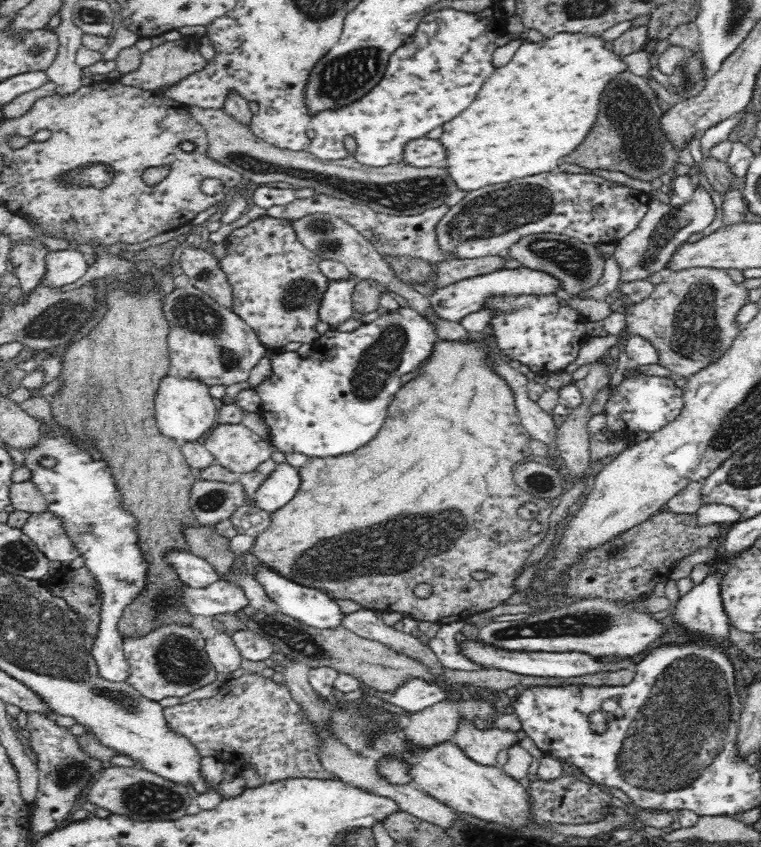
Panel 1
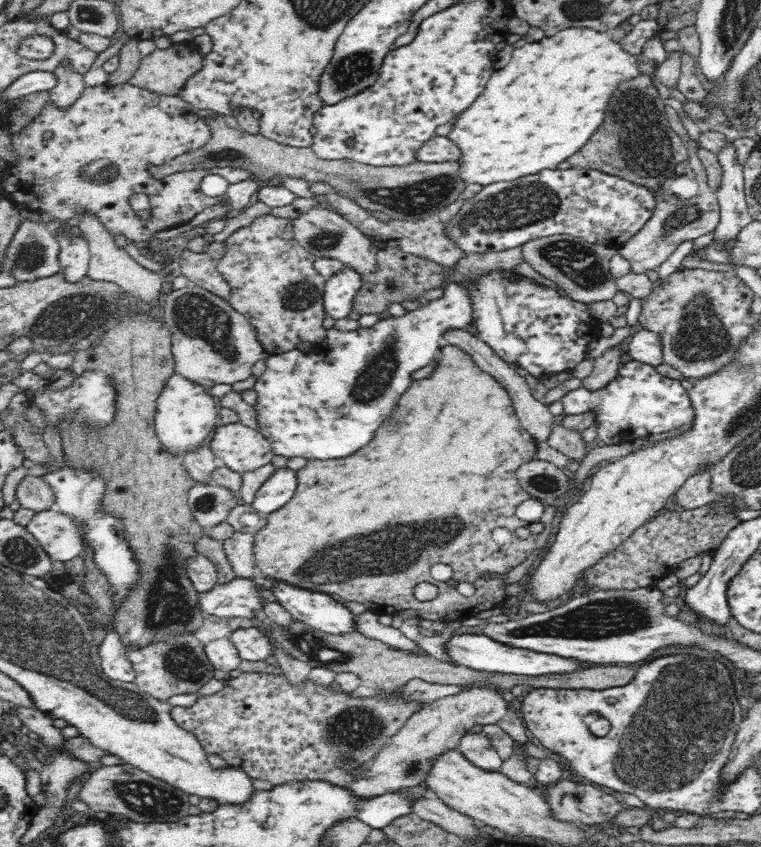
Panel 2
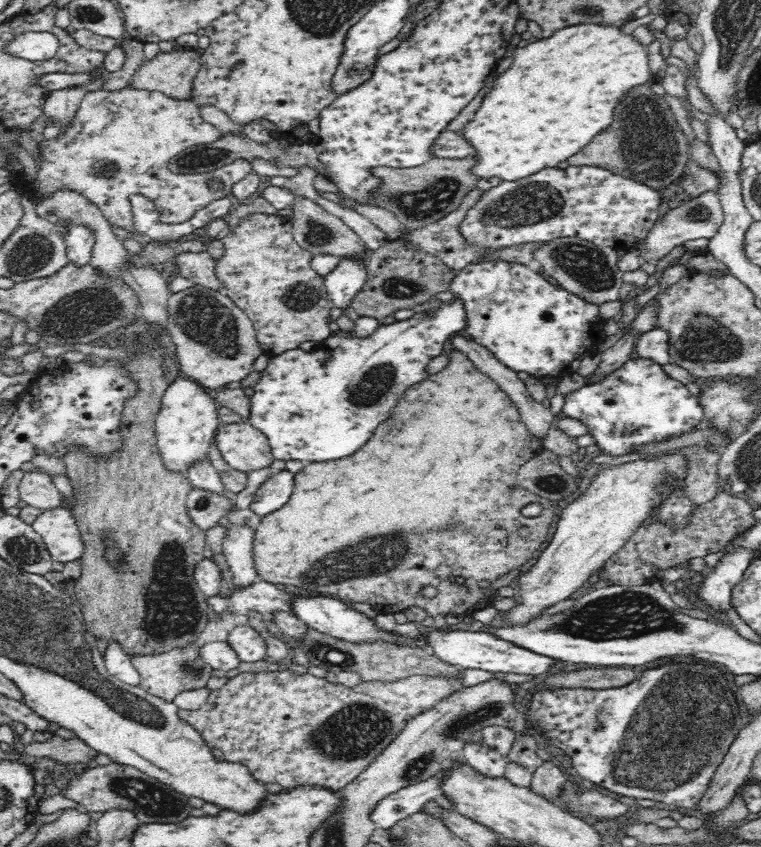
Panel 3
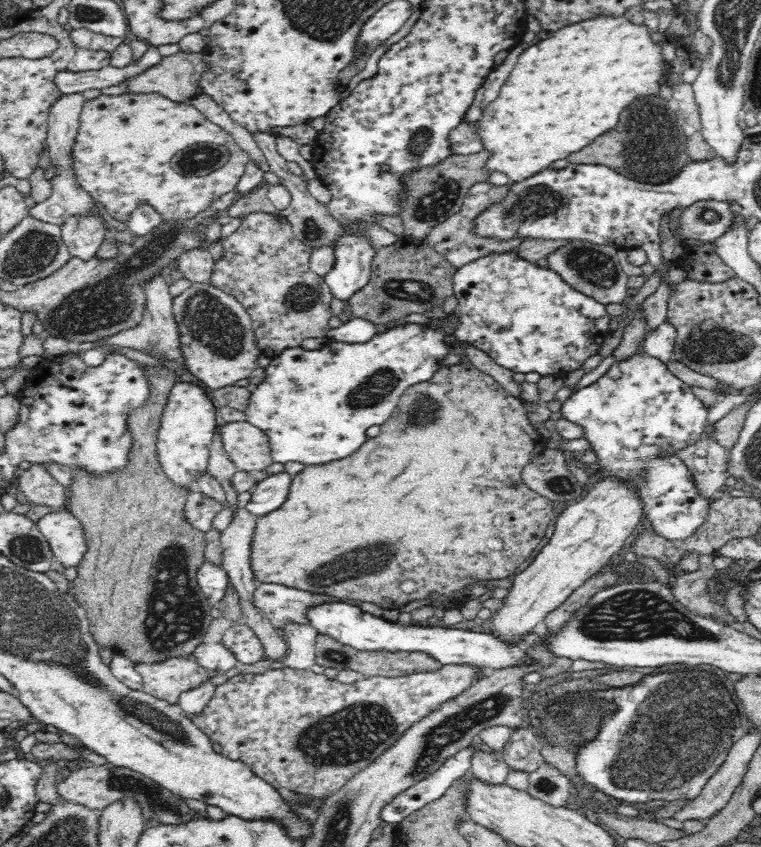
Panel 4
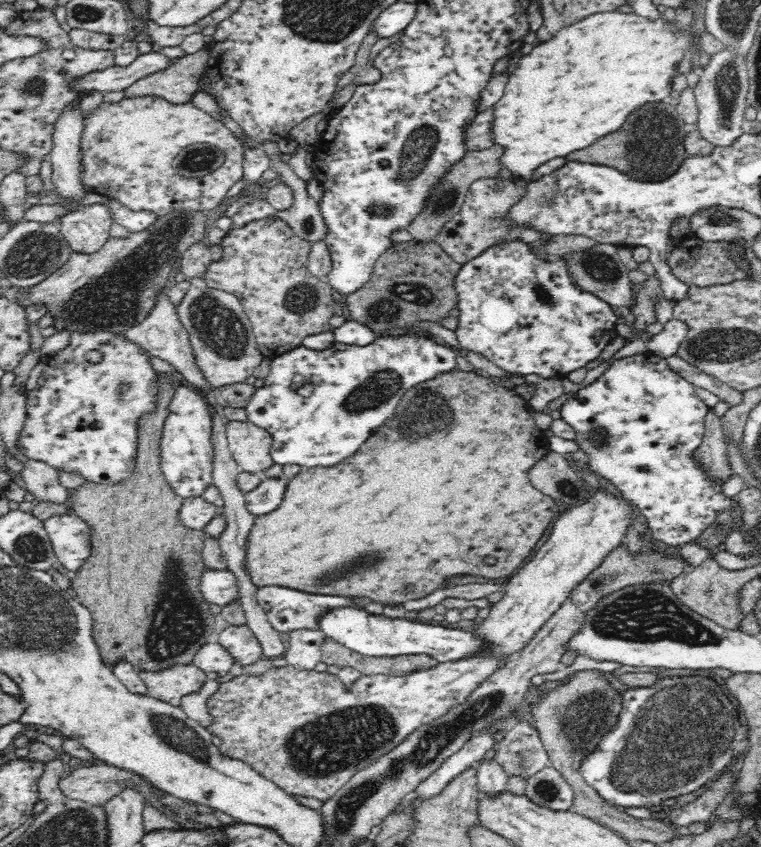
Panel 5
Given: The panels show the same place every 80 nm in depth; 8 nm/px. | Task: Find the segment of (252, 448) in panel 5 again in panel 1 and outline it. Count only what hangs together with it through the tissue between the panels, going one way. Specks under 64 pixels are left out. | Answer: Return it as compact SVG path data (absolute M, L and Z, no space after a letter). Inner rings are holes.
M242 423L217 424L203 444L214 455L216 464L240 475L256 470L274 452L270 441Z

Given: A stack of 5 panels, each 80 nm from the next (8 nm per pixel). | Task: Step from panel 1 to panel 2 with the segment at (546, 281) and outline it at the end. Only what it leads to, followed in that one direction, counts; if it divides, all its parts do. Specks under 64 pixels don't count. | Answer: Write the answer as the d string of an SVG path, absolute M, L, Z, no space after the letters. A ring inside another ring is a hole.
M450 281L444 288L442 297L428 302L424 307L407 312L404 316L400 316L400 318L396 318L392 315L390 318L380 319L378 324L374 324L374 326L370 328L358 327L354 331L342 332L333 328L328 329L324 340L319 341L315 344L315 347L309 351L295 349L291 352L284 352L284 354L268 356L265 359L266 371L257 379L253 388L256 390L258 398L258 402L256 402L253 407L256 410L257 429L260 431L260 434L266 437L266 440L269 442L276 456L284 456L284 458L294 458L294 456L298 456L298 458L306 458L307 461L320 461L332 460L332 458L344 458L344 456L354 454L356 450L360 450L362 446L366 446L366 444L372 440L372 436L374 436L374 432L378 430L378 426L382 424L382 420L390 414L390 410L394 408L394 404L396 404L396 402L400 400L400 396L408 390L408 386L410 386L412 382L415 382L412 374L436 361L441 352L440 340L442 340L443 334L451 330L467 329L471 324L471 320L471 301L467 296L467 292L461 285L458 285L458 283Z

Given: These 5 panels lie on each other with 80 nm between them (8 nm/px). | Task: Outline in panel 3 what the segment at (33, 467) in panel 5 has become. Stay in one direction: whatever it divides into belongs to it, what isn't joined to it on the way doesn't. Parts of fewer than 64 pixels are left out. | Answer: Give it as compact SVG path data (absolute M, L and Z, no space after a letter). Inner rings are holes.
M29 471L19 485L19 498L26 504L44 510L57 509L64 505L62 493L48 473Z

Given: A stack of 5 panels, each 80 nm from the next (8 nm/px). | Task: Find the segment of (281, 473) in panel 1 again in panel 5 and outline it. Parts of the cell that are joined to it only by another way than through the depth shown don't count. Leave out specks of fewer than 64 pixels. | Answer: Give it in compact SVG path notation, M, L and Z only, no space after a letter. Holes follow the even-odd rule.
M283 476L279 478L266 478L254 490L245 493L247 509L259 517L276 510L276 506L283 501L287 488L288 479Z

